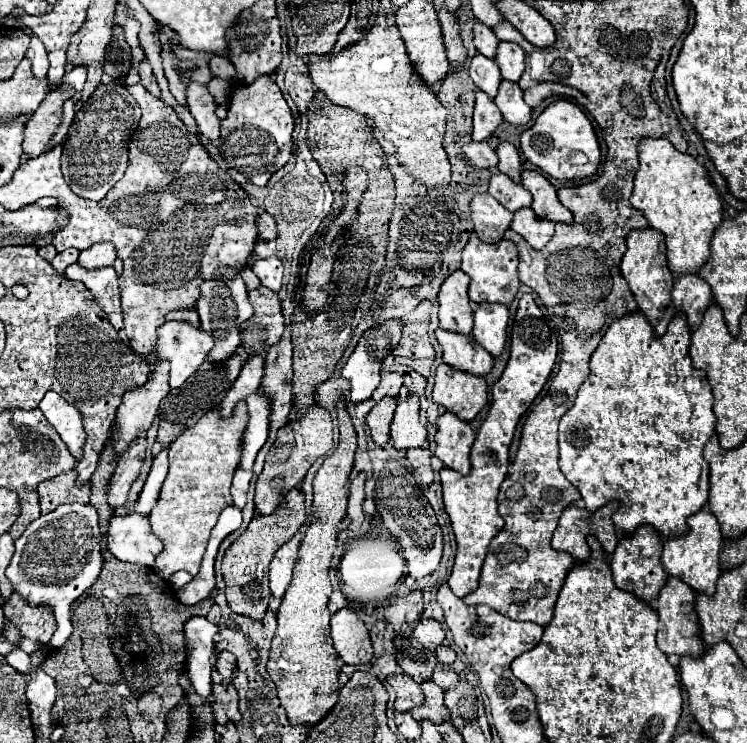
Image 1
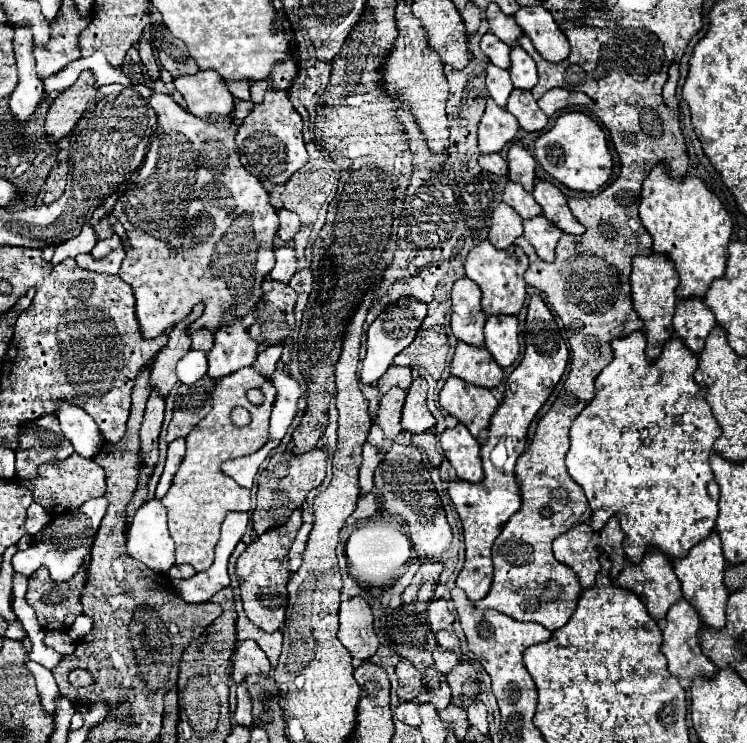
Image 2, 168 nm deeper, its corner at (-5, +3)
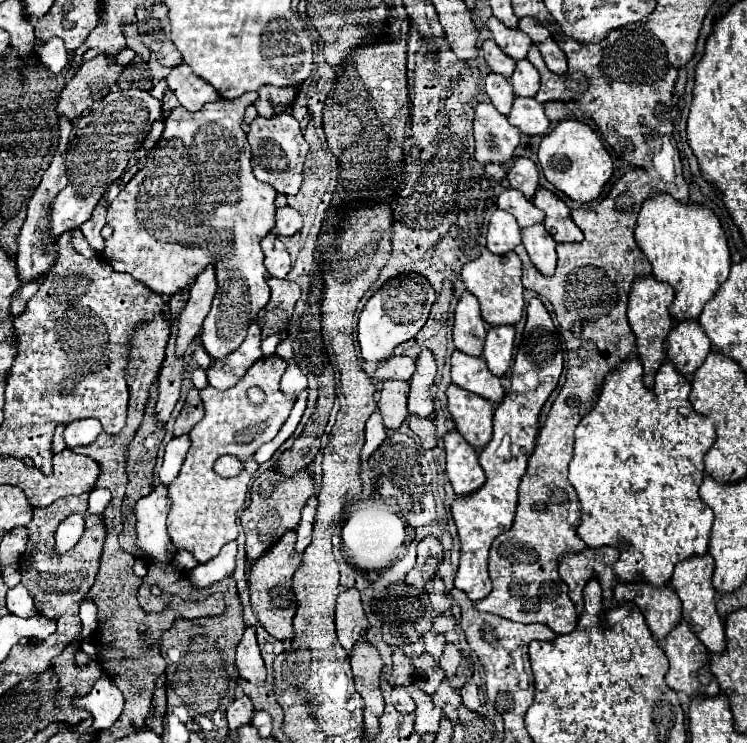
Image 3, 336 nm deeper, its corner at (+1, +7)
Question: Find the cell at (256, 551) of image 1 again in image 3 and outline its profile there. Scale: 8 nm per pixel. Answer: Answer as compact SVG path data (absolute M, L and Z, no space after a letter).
M286 532L286 536L282 536L272 546L272 550L268 550L260 560L256 560L248 568L252 610L258 616L258 620L262 622L262 626L266 628L266 632L270 636L274 636L276 640L292 640L294 638L292 618L298 608L298 602L296 602L296 594L292 590L292 576L302 562L302 556L294 550L294 544L296 544L296 532Z

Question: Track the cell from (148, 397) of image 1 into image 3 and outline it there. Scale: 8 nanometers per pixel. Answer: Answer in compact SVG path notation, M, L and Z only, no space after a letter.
M206 268L190 286L190 298L186 308L182 310L178 318L178 338L176 338L176 350L178 356L186 352L190 342L198 336L202 330L202 320L208 316L212 308L212 300L216 296L218 284L216 284L216 270Z

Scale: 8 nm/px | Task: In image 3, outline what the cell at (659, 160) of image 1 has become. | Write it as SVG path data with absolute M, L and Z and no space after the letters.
M662 194L644 202L634 236L638 248L650 260L656 280L674 288L672 320L698 320L706 302L730 274L730 250L716 214L702 204L684 206Z

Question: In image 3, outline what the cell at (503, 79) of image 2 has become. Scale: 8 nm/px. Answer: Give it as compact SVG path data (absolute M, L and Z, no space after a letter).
M490 72L486 76L486 94L490 96L492 104L496 106L496 110L504 116L510 114L512 102L514 102L514 92L512 92L512 84L508 82L508 78L504 78L502 74L494 74Z

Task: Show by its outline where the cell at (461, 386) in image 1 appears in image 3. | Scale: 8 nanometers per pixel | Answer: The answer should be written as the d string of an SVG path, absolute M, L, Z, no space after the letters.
M450 386L446 390L448 410L456 424L456 430L474 448L484 448L492 438L492 414L494 406L484 398L462 390L460 386Z

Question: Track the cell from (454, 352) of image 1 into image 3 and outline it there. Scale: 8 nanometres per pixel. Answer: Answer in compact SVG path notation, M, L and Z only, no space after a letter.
M458 350L452 354L452 382L464 390L486 398L492 404L502 402L506 396L500 378L496 378L488 370L484 358L466 356Z

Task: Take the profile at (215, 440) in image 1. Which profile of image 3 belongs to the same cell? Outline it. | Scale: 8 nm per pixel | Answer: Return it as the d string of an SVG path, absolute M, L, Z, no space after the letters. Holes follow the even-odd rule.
M276 354L266 356L248 370L238 386L228 390L216 390L208 386L200 392L206 416L190 430L192 446L178 478L168 486L172 500L172 510L168 514L170 538L178 550L184 548L192 552L200 564L212 560L226 542L236 540L238 536L236 512L242 508L248 492L248 482L258 470L258 464L252 460L254 452L278 434L296 402L290 396L284 396L280 390L280 378L286 368L286 360L278 358ZM248 386L258 386L266 394L264 404L256 406L248 400ZM226 454L236 456L244 464L244 470L238 476L222 478L214 472L214 462Z

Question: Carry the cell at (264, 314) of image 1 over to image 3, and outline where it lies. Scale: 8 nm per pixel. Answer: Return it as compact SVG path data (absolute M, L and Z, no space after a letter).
M270 278L268 286L272 290L270 302L260 310L256 322L262 328L262 336L270 336L274 332L282 332L288 328L288 322L292 318L294 306L300 300L300 286L290 280Z

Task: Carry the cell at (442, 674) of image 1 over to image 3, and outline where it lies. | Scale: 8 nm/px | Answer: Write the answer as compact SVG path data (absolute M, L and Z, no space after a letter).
M428 630L428 632L424 634L424 642L426 642L426 652L432 654L434 658L438 658L438 656L442 654L444 644L446 644L444 634L438 634L438 632L432 632L432 630Z

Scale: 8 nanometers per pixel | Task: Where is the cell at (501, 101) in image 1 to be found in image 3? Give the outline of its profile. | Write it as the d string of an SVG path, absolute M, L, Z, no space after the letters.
M516 98L508 122L528 136L544 136L550 126L544 106L534 98Z

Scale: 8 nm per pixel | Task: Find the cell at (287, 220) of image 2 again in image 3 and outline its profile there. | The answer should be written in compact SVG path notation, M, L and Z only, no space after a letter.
M284 206L276 210L276 228L282 236L294 236L302 228L302 216L298 210Z

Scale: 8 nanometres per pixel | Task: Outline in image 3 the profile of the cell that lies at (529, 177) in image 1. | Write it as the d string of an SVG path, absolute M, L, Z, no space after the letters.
M540 188L532 202L546 214L544 226L556 242L582 242L584 240L582 230L570 218L570 208L556 194Z

